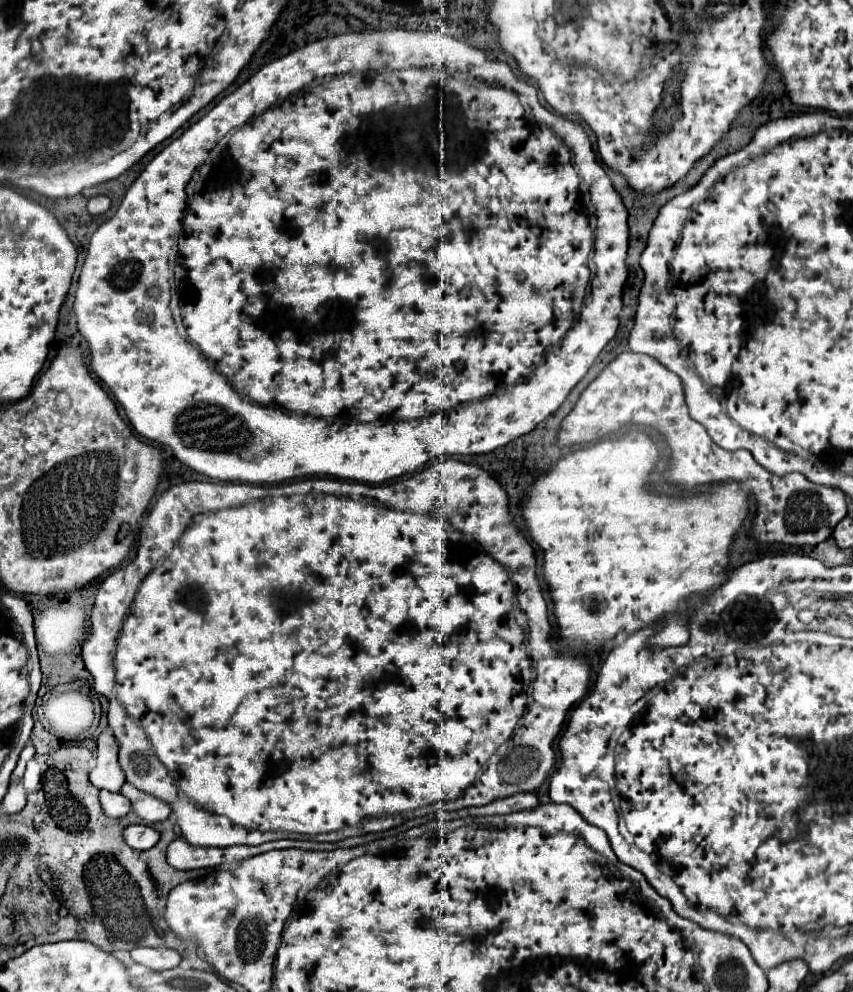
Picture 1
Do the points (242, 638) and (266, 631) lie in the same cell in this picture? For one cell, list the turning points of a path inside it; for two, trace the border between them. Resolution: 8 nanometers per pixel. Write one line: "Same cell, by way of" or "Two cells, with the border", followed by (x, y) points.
Same cell, by way of (249, 625)

